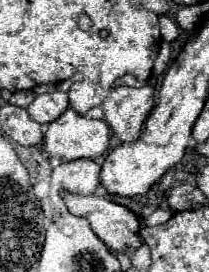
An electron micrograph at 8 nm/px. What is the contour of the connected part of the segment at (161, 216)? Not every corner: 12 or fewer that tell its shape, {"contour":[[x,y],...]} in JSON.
{"contour":[[156,208],[150,216],[142,218],[142,226],[164,224],[172,210]]}

